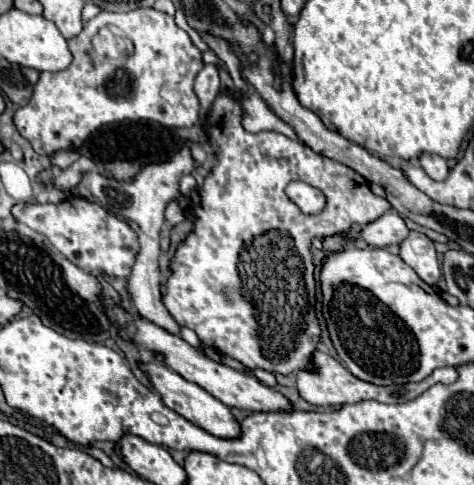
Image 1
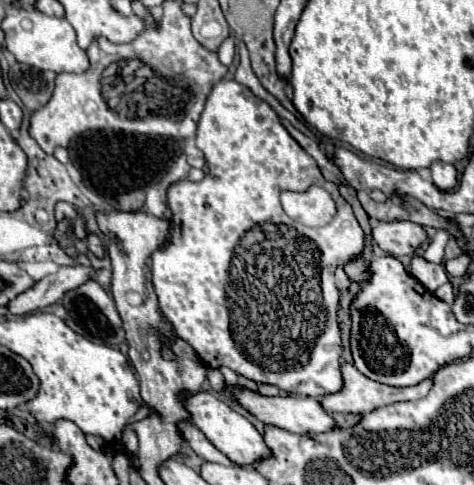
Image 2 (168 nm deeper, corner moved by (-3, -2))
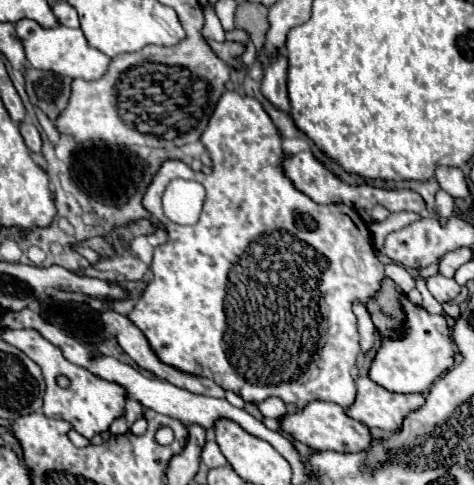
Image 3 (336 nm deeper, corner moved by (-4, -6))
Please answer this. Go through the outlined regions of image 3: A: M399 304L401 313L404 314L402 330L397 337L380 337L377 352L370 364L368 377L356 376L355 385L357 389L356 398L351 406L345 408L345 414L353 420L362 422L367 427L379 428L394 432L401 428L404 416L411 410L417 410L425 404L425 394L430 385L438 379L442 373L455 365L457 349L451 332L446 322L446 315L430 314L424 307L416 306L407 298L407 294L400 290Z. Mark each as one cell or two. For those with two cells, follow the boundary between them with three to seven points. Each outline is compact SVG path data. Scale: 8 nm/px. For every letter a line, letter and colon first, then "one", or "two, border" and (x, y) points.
A: two, border (368, 377), (390, 391), (424, 394)

